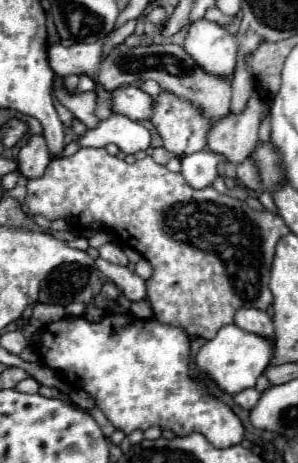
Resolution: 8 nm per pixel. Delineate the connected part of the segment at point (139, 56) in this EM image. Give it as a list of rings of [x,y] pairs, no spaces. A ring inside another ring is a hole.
[[[122,43],[102,59],[98,83],[106,91],[114,91],[122,85],[134,85],[146,79],[156,81],[164,91],[172,91],[174,95],[188,99],[190,103],[200,107],[212,123],[216,123],[218,119],[230,113],[230,95],[232,95],[230,79],[206,73],[180,45],[168,43],[168,45],[150,45],[150,47],[126,47]]]

